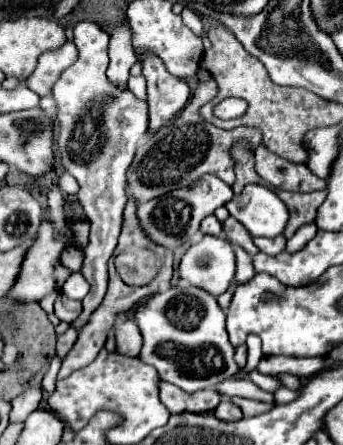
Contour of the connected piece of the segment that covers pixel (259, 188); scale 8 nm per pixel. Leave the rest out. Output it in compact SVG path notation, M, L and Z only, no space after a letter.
M247 184L243 194L231 198L225 206L231 216L243 222L251 236L275 238L283 234L289 220L285 202L263 184Z

